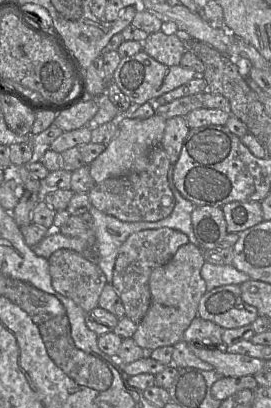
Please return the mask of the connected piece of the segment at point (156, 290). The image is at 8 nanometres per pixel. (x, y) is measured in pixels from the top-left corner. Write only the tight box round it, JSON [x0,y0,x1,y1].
[132,243,208,352]

